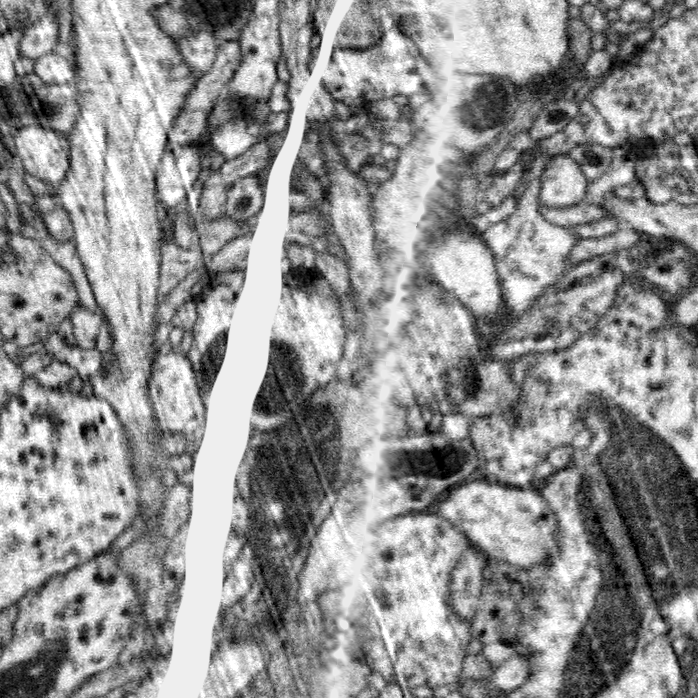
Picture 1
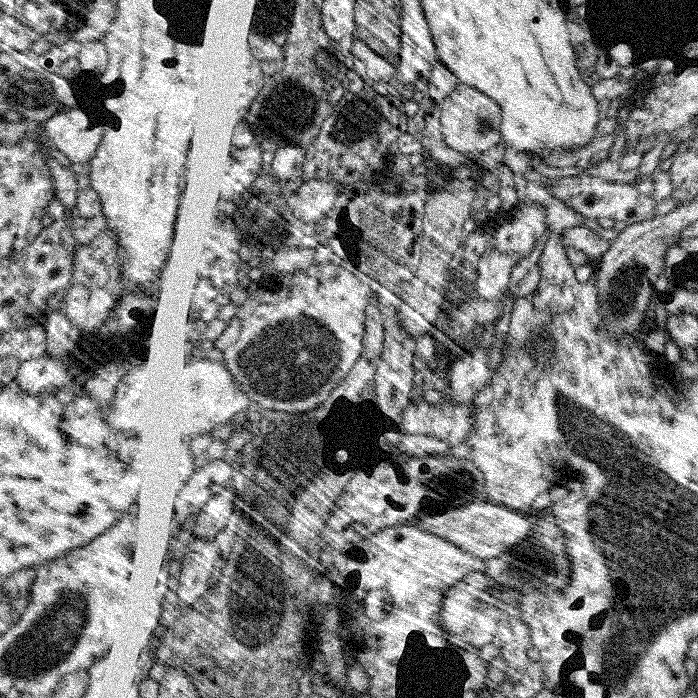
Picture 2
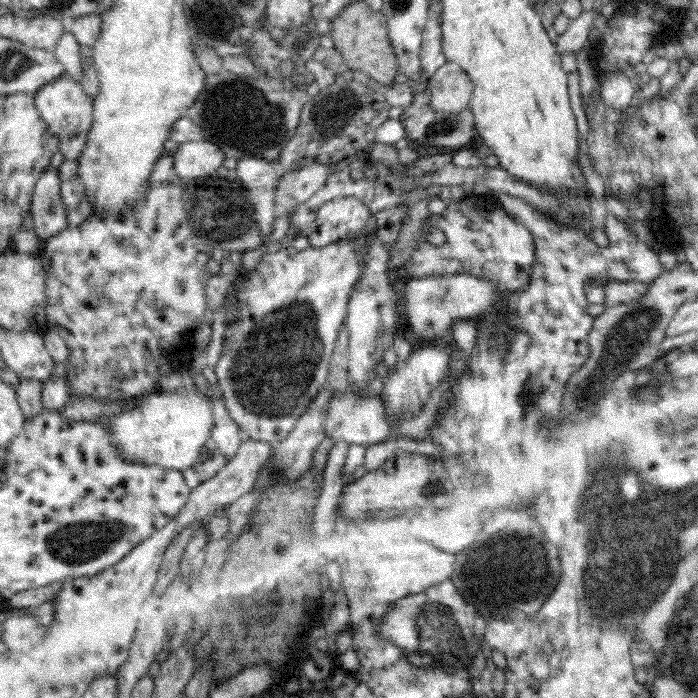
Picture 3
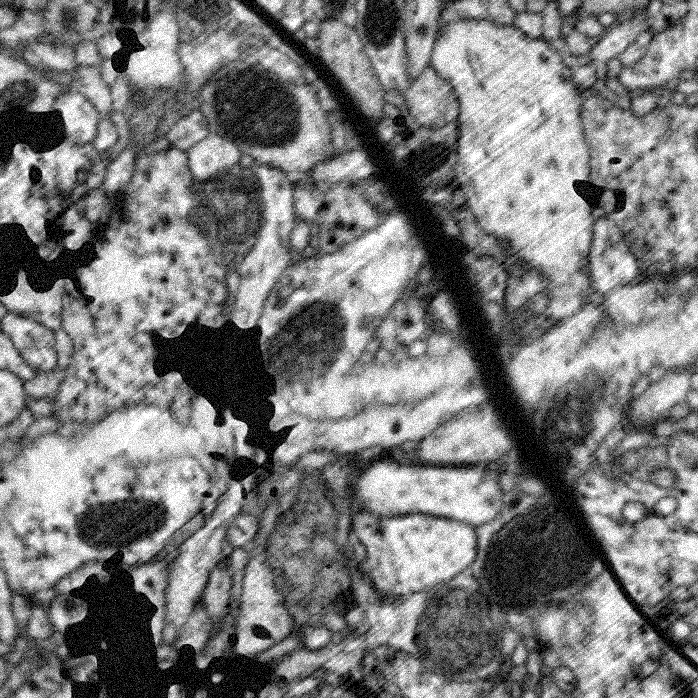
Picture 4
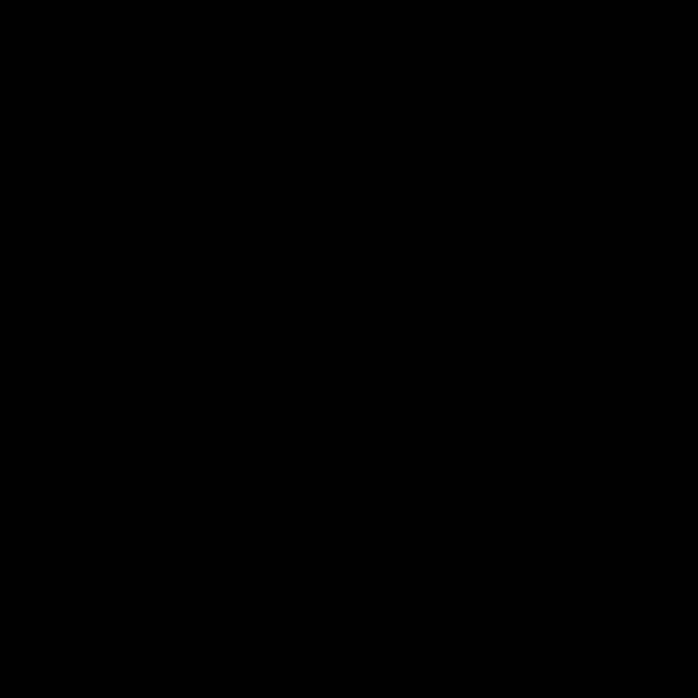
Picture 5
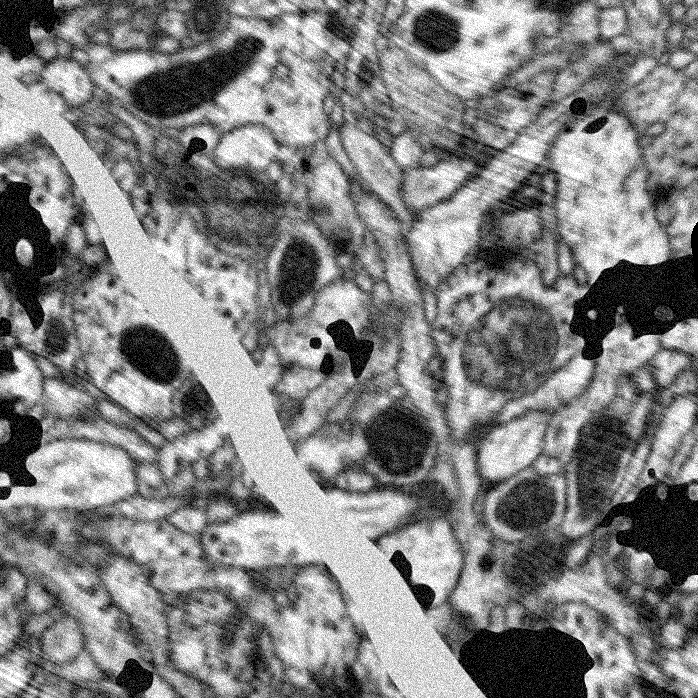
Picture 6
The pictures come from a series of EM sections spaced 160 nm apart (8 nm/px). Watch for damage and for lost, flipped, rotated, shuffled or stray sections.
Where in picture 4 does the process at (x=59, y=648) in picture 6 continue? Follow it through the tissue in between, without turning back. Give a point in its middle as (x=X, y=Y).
(x=71, y=613)

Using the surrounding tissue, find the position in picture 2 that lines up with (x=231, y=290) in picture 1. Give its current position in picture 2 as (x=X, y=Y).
(x=282, y=291)

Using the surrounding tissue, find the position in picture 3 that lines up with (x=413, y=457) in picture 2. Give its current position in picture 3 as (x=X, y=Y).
(x=385, y=459)

